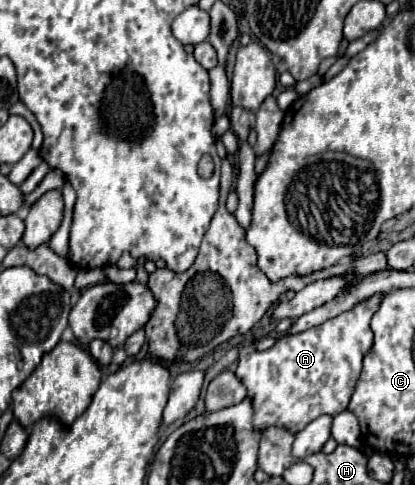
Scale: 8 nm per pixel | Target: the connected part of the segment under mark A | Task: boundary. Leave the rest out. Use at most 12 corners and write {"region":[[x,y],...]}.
{"region":[[371,297],[243,355],[257,429],[345,411],[373,345]]}

